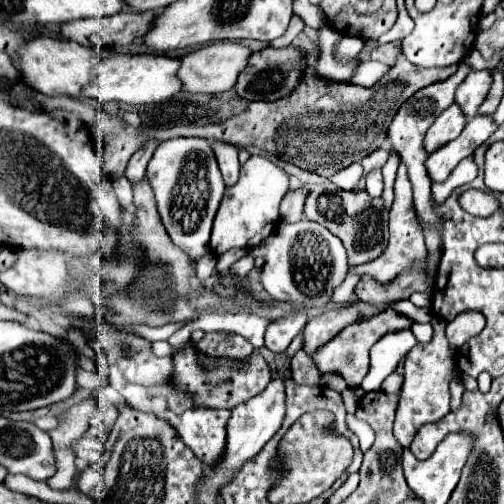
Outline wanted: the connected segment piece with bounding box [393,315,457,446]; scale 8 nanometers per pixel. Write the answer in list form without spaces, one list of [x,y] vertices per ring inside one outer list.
[[[435,315],[431,324],[434,334],[429,344],[415,344],[413,350],[409,350],[409,354],[405,356],[405,382],[393,428],[393,434],[401,446],[409,446],[423,424],[437,422],[445,416],[445,412],[449,412],[449,382],[455,376],[457,366],[453,350],[445,342],[447,322]]]

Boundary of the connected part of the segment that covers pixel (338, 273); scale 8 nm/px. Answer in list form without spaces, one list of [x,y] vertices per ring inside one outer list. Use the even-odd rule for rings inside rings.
[[[299,220],[295,224],[279,222],[277,230],[273,230],[273,234],[269,238],[265,238],[265,242],[261,242],[261,246],[249,249],[248,255],[254,258],[258,256],[265,258],[261,282],[273,300],[295,302],[295,304],[301,304],[305,308],[325,308],[329,298],[331,298],[333,288],[345,280],[347,270],[349,270],[347,252],[343,248],[343,244],[325,226],[311,222],[311,220]]]

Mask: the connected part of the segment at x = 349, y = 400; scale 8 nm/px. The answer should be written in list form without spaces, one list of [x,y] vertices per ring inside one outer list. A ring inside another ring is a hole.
[[[347,388],[341,393],[341,395],[344,401],[346,411],[354,415],[358,406],[358,402],[355,397],[355,390]]]

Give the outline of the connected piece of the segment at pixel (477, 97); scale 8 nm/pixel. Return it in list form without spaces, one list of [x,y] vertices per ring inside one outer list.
[[[481,70],[481,72],[469,74],[461,82],[461,86],[457,88],[455,104],[459,104],[459,108],[461,108],[461,112],[465,114],[467,120],[471,120],[477,114],[477,108],[483,104],[491,82],[493,80],[491,80],[489,70]]]

